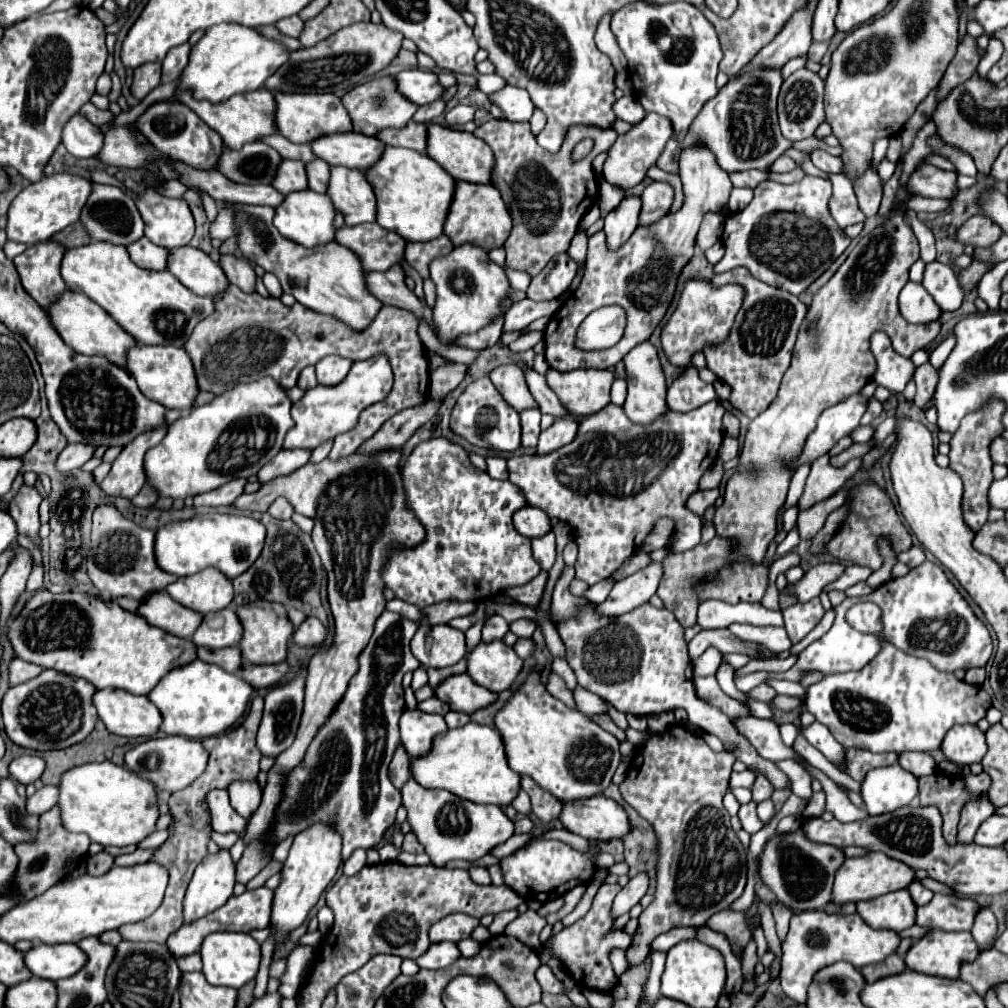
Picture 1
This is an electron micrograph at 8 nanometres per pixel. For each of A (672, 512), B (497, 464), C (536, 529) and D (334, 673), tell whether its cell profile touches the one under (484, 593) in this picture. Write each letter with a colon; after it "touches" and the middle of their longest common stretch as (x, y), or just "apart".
A: touches (519, 489)
B: touches (495, 478)
C: touches (514, 526)
D: touches (398, 541)

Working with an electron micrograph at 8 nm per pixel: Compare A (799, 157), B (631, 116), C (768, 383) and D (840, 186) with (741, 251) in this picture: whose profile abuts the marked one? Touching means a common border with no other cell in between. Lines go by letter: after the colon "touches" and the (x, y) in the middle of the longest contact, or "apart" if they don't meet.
A: touches (816, 176)
B: apart
C: touches (758, 279)
D: touches (838, 224)

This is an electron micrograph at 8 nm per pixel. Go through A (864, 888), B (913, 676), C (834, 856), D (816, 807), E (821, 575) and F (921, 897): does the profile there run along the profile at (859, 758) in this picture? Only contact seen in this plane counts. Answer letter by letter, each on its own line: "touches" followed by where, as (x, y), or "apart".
A: apart
B: touches (873, 752)
C: apart
D: apart
E: apart
F: apart

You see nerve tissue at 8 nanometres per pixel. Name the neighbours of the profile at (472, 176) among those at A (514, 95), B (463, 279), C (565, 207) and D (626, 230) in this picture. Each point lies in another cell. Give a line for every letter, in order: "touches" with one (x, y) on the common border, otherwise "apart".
A: apart
B: apart
C: touches (491, 150)
D: apart

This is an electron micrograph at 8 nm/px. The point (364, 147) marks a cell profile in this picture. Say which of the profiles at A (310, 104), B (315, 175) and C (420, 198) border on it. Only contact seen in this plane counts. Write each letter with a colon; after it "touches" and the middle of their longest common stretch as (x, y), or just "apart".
A: touches (330, 134)
B: touches (324, 160)
C: touches (378, 159)

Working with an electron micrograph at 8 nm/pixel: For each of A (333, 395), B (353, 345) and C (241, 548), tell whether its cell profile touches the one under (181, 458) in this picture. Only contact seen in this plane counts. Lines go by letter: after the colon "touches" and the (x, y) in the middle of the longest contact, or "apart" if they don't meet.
A: touches (291, 427)
B: touches (253, 381)
C: apart

